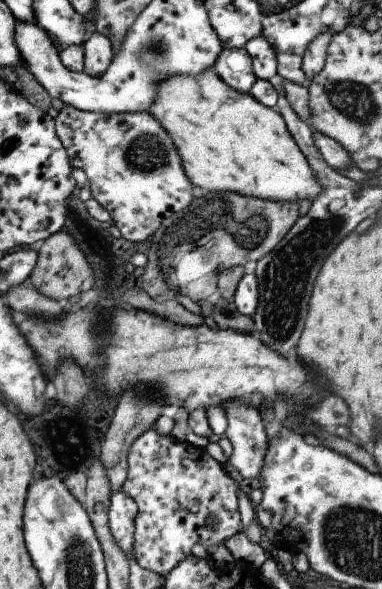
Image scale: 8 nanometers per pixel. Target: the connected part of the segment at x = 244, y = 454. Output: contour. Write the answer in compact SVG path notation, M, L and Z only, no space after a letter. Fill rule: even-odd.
M229 400L222 405L222 409L227 417L224 436L231 441L233 447L228 462L238 469L243 479L256 479L261 475L269 446L261 413L235 400Z

